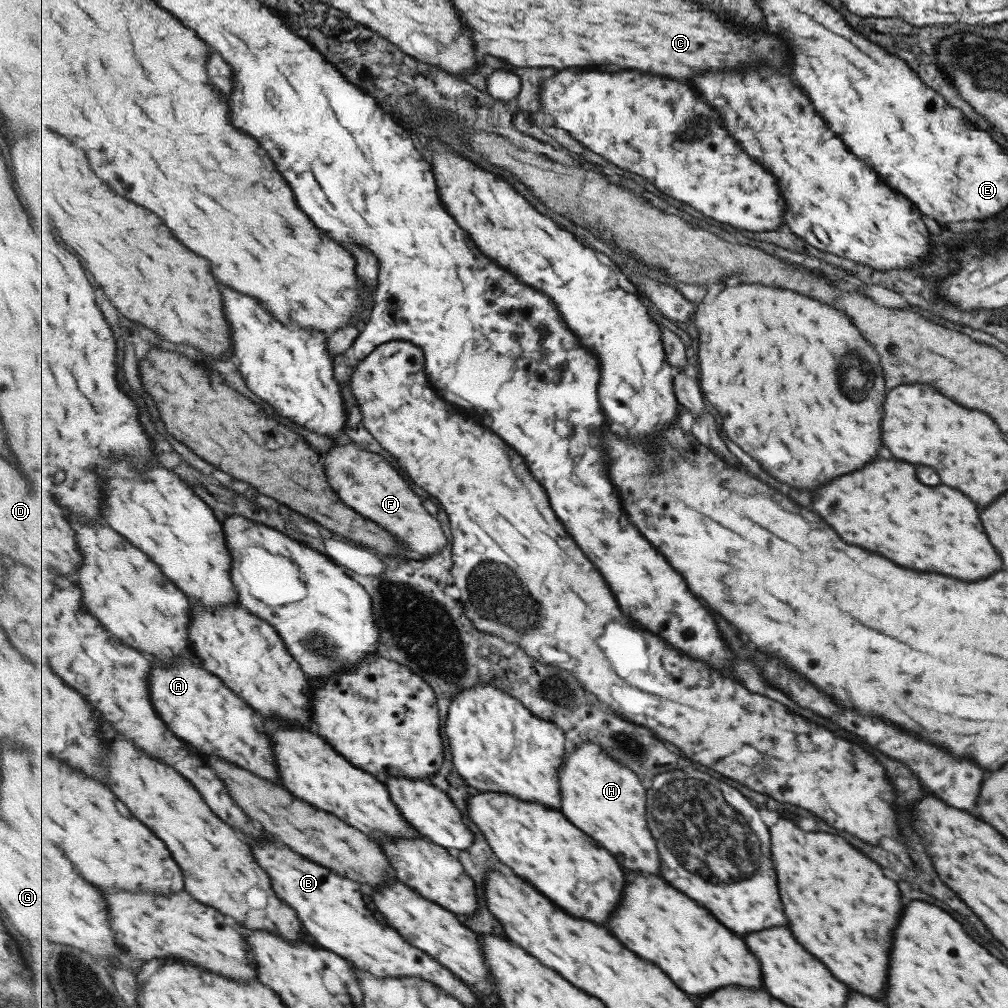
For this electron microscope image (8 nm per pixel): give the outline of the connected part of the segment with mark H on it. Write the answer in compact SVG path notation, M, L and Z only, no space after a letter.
M593 741L579 743L572 752L567 752L566 762L563 763L563 812L565 816L589 836L595 836L603 848L607 848L625 870L643 870L643 872L659 872L661 858L657 850L657 842L647 826L647 790L641 786L639 776L619 764L607 754L602 745Z

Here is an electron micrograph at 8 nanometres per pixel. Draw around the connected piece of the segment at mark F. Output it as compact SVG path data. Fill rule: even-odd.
M351 441L335 444L321 455L327 478L343 502L393 533L403 544L404 552L408 552L403 556L433 557L447 546L441 522L426 509L424 499L411 488L401 472L381 454L369 452Z

